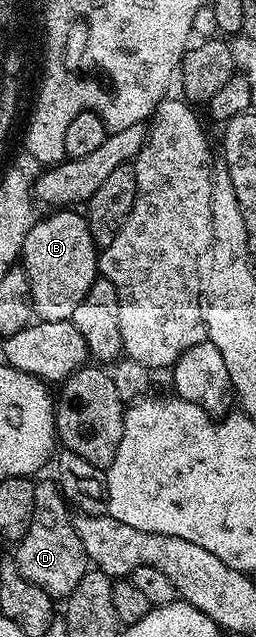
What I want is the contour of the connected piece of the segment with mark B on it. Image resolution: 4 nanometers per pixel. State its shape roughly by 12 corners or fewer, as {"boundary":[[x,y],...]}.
{"boundary":[[82,211],[25,234],[34,315],[69,320],[97,279]]}

